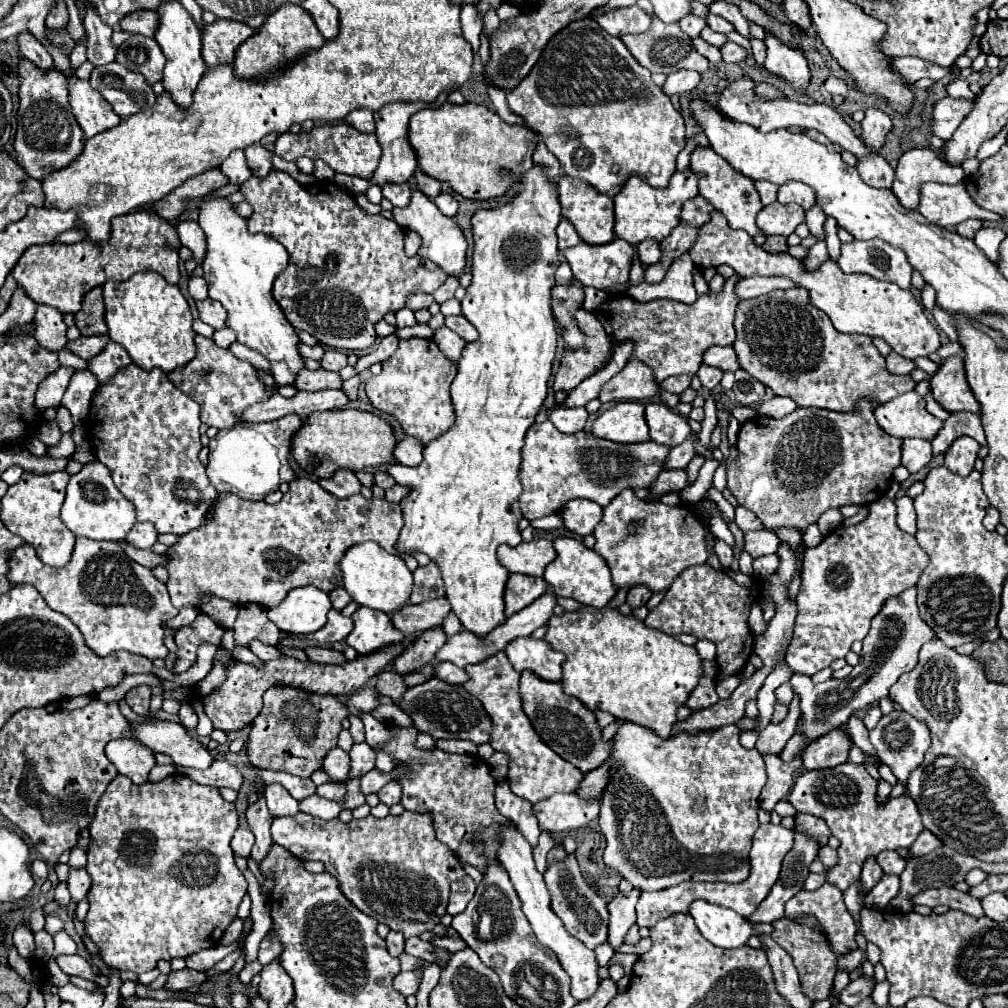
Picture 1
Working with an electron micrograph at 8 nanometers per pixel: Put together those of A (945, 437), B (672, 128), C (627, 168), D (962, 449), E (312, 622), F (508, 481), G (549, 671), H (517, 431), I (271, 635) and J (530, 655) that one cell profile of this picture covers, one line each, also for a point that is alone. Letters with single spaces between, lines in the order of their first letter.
A
B C
D
E
F H
G J
I

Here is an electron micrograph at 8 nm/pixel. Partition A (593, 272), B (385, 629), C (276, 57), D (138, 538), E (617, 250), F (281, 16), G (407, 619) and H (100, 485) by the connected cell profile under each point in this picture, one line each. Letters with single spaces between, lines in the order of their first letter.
A E
B
C F
D
G
H

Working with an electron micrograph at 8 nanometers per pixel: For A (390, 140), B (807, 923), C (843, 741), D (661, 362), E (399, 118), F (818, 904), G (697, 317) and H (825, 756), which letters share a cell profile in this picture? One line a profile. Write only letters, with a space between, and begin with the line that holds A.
A E
B
C H
D G
F

